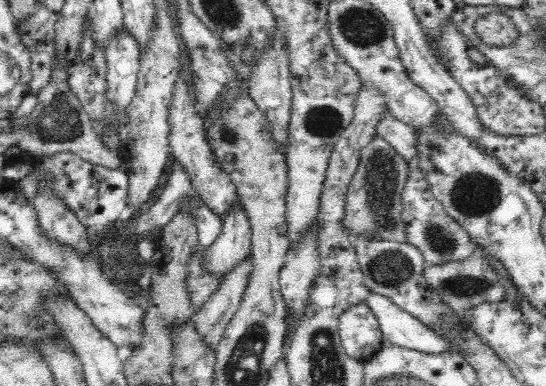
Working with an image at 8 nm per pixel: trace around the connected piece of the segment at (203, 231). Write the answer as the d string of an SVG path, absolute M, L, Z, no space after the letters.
M184 197L180 201L178 212L180 210L190 210L192 212L192 218L194 218L194 224L197 227L200 246L207 249L218 239L222 231L223 221L220 216L216 216L216 213L212 209L208 208L208 205L195 203L193 199Z

